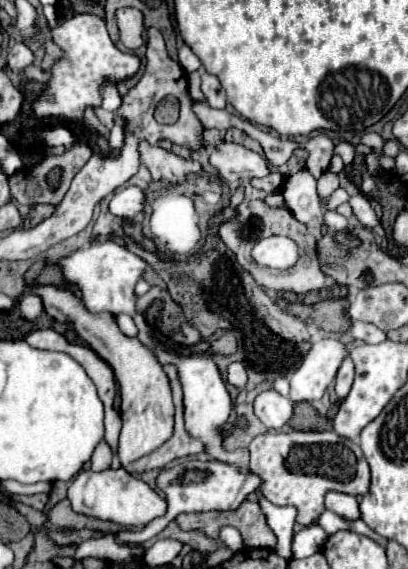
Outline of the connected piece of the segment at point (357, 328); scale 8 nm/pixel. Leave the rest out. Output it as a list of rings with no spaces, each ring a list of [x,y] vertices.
[[[354,320],[350,324],[350,330],[348,330],[356,340],[362,340],[366,344],[378,344],[378,342],[384,342],[386,340],[386,332],[376,328],[374,324],[368,324],[368,322],[360,322],[360,320]]]

